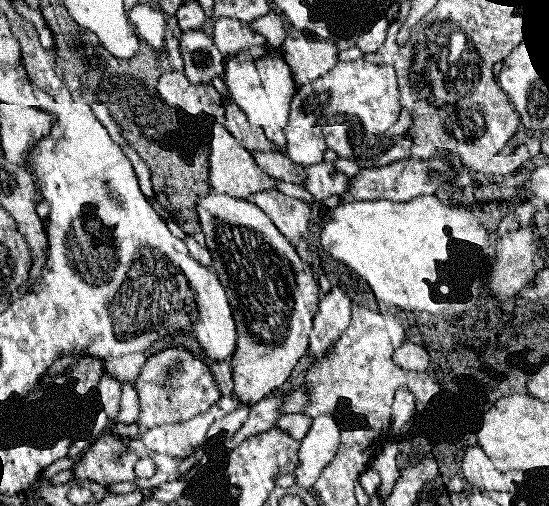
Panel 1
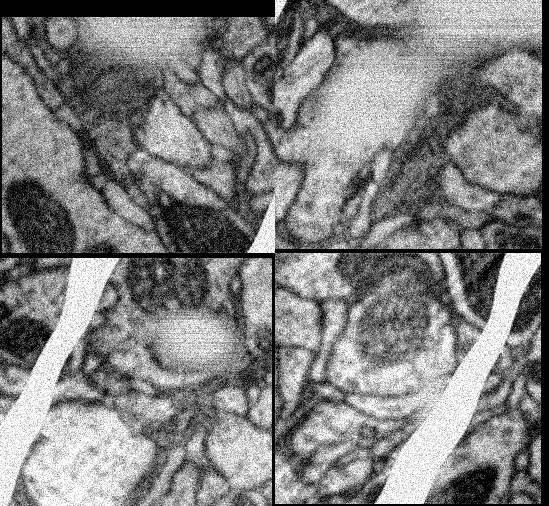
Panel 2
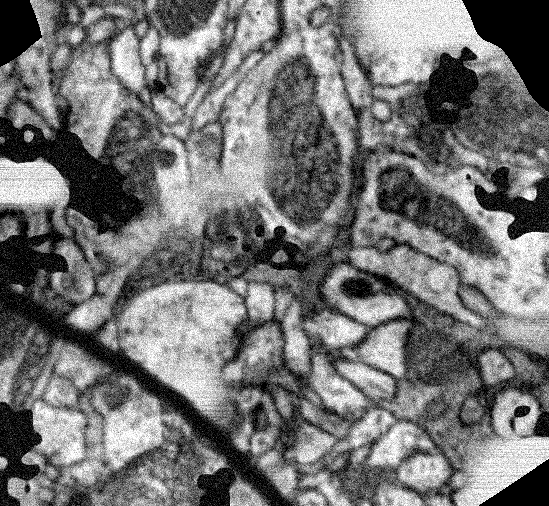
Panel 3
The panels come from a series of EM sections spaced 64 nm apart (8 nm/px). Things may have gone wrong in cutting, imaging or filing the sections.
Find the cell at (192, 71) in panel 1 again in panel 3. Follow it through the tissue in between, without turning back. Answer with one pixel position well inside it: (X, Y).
(344, 399)

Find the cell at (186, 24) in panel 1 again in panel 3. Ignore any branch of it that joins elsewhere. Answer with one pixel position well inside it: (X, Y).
(369, 428)

